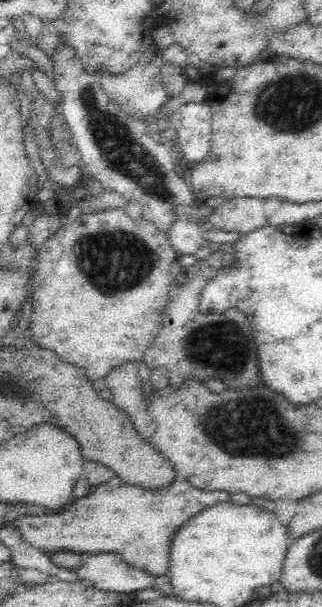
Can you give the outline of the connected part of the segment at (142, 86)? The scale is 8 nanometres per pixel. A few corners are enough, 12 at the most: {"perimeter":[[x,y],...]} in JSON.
{"perimeter":[[160,53],[122,74],[98,70],[106,94],[132,118],[146,120],[168,100]]}

